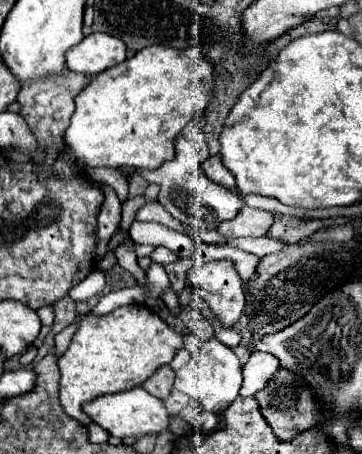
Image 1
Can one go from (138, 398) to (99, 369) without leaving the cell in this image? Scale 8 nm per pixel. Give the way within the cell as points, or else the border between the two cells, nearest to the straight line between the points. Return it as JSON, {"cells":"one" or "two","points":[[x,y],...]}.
{"cells":"two","points":[[92,422],[92,419],[82,410],[86,402],[90,402],[90,400],[99,398],[104,394],[125,392],[142,385]]}

